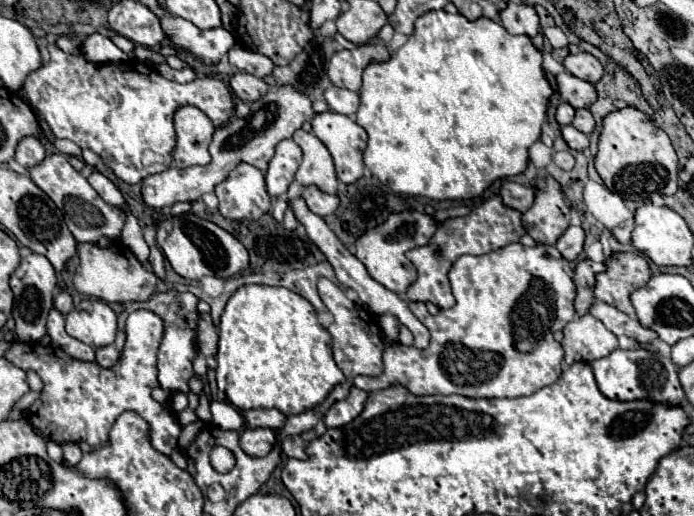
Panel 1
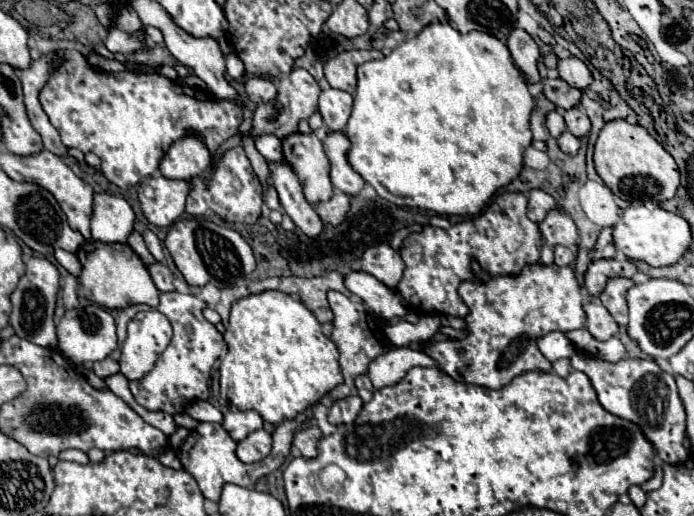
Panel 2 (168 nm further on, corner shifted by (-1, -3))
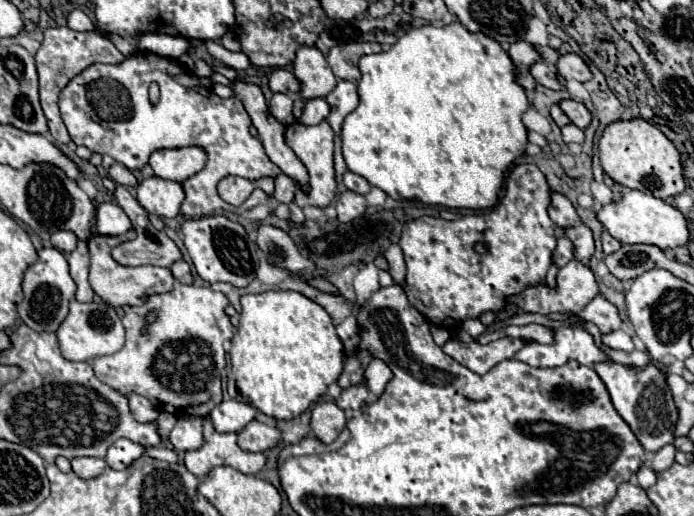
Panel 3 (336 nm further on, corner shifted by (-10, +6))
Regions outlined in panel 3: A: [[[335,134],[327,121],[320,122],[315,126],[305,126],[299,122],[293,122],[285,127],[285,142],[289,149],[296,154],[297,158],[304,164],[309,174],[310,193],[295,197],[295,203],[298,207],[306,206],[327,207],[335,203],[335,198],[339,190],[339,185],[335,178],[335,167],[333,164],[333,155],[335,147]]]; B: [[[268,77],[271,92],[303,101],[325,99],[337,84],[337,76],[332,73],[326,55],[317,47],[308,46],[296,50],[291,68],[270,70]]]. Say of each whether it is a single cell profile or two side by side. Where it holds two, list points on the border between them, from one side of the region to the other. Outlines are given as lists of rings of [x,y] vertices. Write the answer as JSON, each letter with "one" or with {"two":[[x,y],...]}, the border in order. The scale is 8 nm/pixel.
{"A":"one","B":{"two":[[290,68],[299,83],[298,97]]}}

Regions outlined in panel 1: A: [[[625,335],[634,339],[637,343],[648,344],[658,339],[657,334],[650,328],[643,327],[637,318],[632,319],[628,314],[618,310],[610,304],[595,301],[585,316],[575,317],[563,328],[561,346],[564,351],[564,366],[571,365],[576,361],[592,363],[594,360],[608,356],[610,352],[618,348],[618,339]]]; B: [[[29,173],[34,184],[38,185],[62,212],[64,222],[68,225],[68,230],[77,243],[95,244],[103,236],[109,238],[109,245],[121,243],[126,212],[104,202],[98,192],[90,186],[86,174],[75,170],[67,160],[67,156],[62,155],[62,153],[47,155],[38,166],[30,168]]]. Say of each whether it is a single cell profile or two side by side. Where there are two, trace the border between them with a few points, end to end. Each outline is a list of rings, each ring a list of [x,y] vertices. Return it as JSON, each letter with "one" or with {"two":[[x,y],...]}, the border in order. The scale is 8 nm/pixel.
{"A":{"two":[[588,313],[599,319],[617,336]]},"B":"one"}

